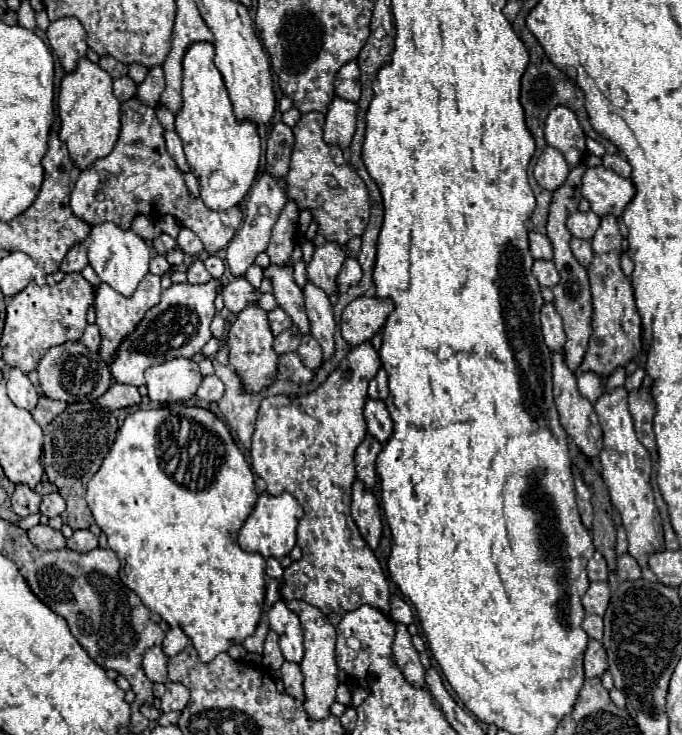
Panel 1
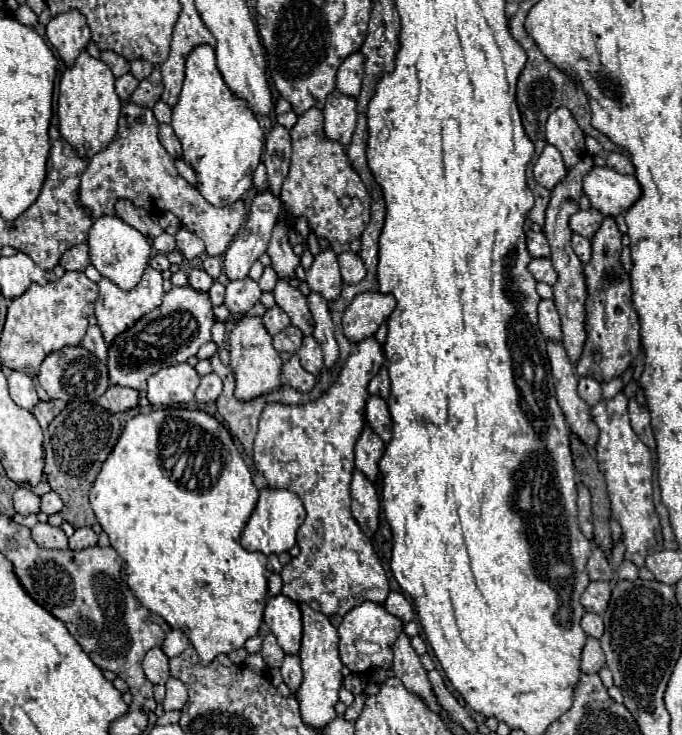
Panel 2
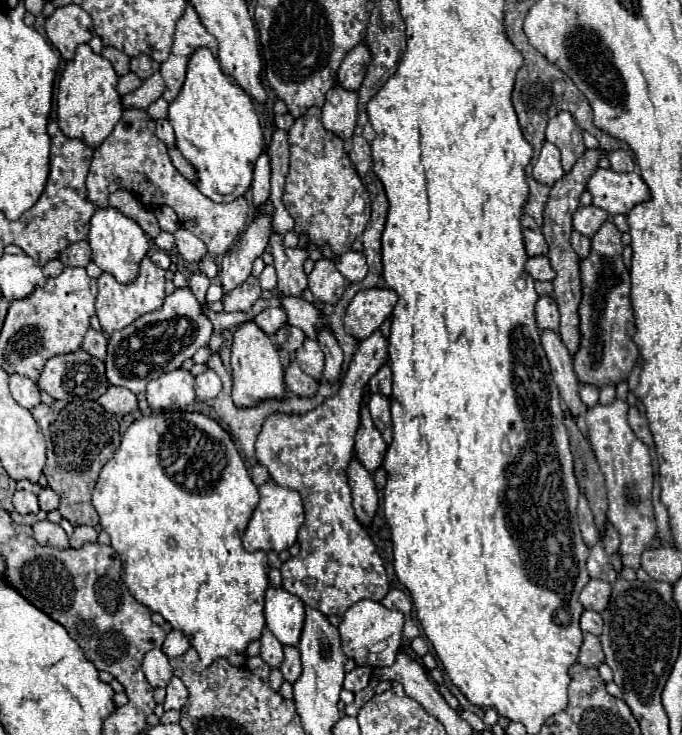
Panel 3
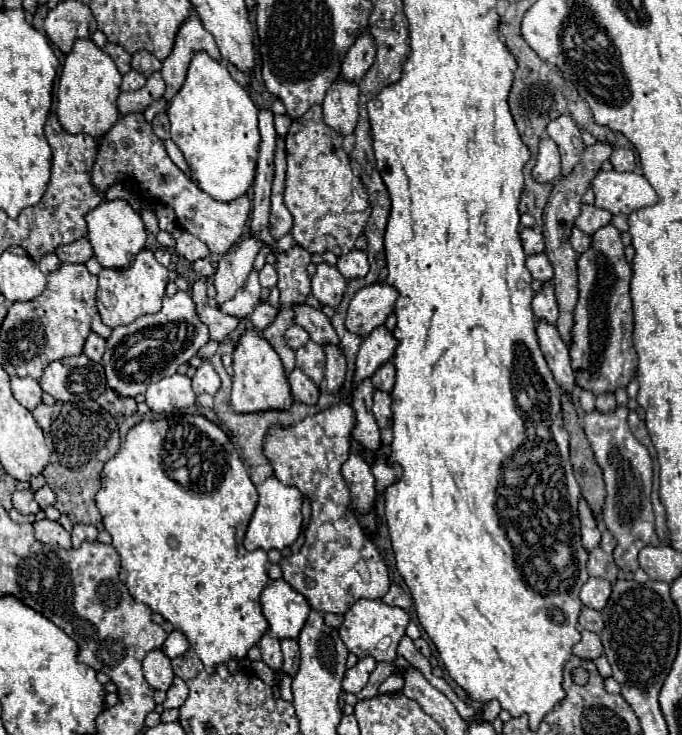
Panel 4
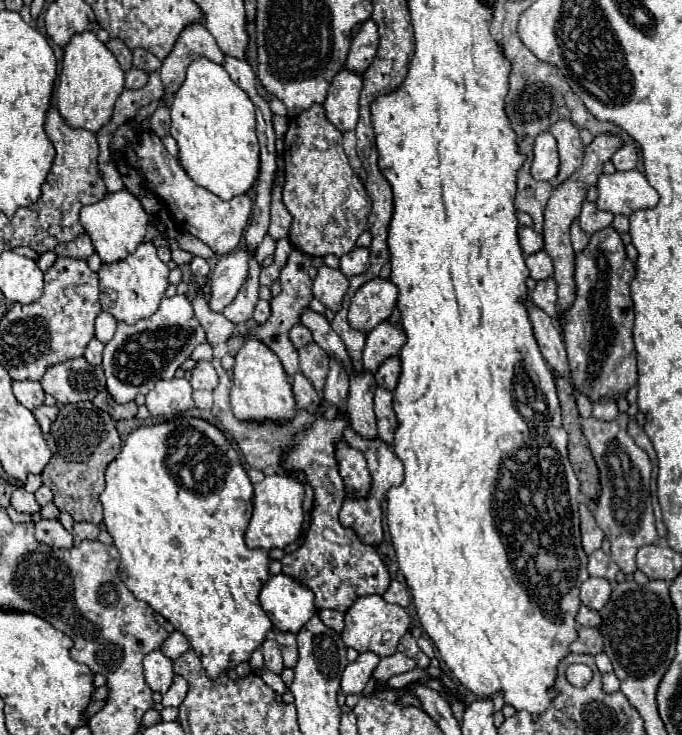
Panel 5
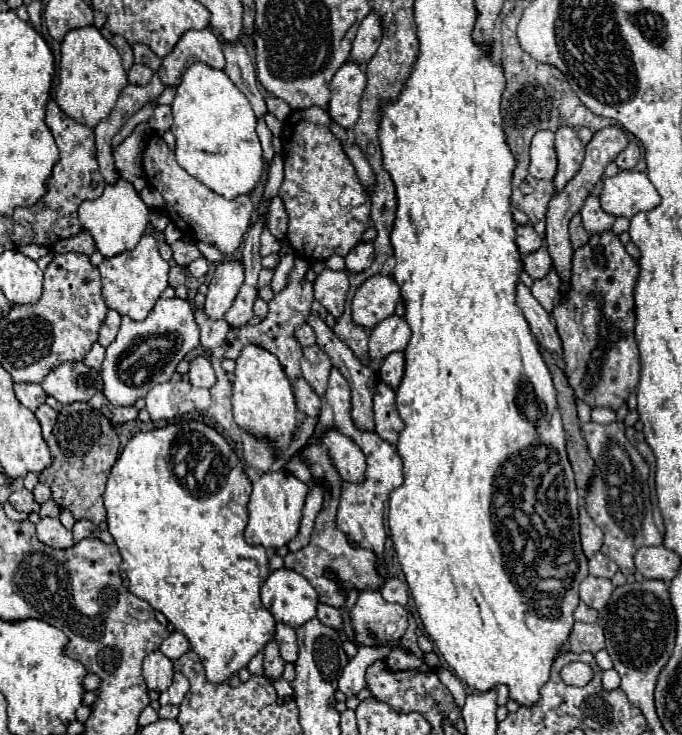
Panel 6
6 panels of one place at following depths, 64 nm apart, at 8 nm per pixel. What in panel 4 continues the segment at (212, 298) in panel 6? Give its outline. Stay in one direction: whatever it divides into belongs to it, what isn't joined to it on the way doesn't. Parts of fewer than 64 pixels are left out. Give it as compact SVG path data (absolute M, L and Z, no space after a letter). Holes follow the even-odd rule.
M248 234L244 240L240 240L230 252L226 252L220 258L214 274L218 304L224 304L226 300L230 300L236 294L236 290L246 282L248 274L252 272L252 262L262 246L264 242L256 234Z

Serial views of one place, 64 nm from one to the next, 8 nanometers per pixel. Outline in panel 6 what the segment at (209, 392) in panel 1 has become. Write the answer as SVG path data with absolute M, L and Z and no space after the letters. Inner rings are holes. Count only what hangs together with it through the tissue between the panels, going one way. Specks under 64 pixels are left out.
M194 358L190 362L188 378L194 388L212 388L216 384L216 374L210 366L210 360L206 358Z

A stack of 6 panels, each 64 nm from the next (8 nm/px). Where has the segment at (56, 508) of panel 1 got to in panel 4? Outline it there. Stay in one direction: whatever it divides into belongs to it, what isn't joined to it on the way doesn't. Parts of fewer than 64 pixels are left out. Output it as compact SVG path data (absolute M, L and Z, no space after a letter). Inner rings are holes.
M44 486L44 488L40 488L40 490L36 492L36 502L40 504L42 510L46 510L48 506L54 506L54 504L56 504L56 494L52 492L52 488Z

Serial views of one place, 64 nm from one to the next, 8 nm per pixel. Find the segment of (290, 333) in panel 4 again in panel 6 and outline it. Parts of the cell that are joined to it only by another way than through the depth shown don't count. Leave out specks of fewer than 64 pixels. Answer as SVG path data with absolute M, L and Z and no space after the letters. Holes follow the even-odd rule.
M302 324L300 328L296 328L294 338L296 338L302 346L310 346L310 344L316 342L316 338L314 338L314 330L312 330L308 324Z

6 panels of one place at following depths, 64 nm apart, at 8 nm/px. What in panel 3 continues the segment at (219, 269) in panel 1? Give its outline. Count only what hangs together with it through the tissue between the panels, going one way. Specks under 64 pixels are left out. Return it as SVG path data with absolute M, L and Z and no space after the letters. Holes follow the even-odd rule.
M210 256L202 258L200 260L200 272L206 274L208 278L216 278L218 276L218 264L216 264L216 260L212 260Z

